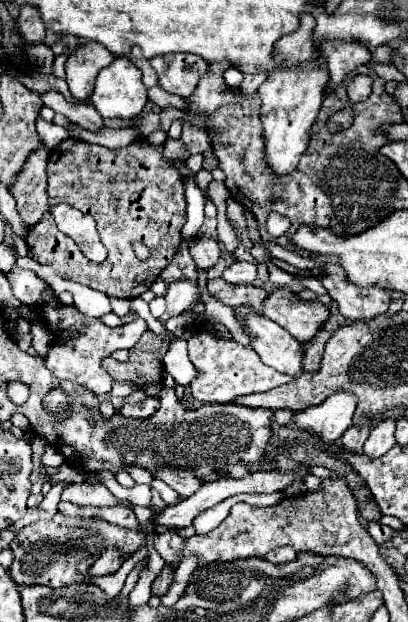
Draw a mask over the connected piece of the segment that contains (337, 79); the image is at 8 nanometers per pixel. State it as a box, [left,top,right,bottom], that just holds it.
[320,42,370,90]

